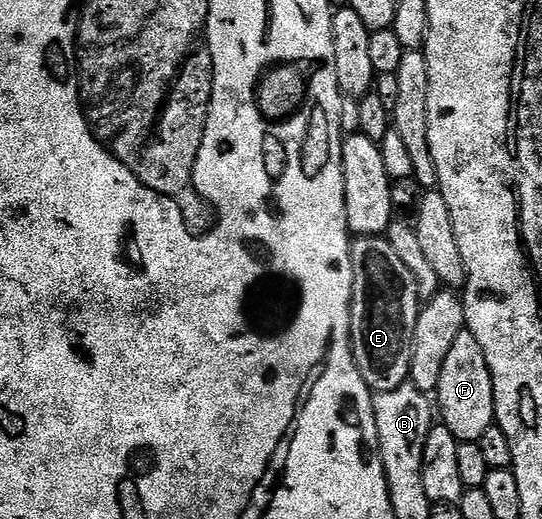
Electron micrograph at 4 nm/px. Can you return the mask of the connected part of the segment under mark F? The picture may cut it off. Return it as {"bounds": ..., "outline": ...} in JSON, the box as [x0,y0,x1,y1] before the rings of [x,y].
{"bounds":[435,329,494,443],"outline":[[[468,329],[461,331],[459,337],[455,337],[455,345],[451,345],[447,361],[443,361],[443,373],[439,376],[435,403],[439,408],[440,422],[447,429],[451,429],[458,443],[478,442],[483,433],[487,433],[487,429],[494,426],[493,378],[479,341],[475,341]]]}

